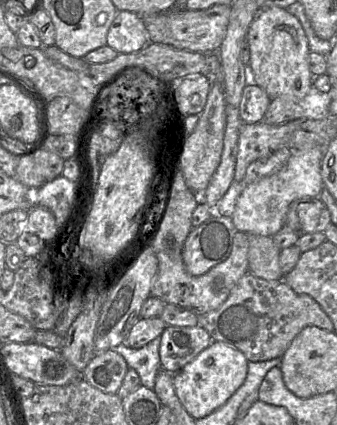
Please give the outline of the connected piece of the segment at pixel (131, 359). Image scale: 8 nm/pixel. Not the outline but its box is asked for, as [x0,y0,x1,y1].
[110,336,162,390]

